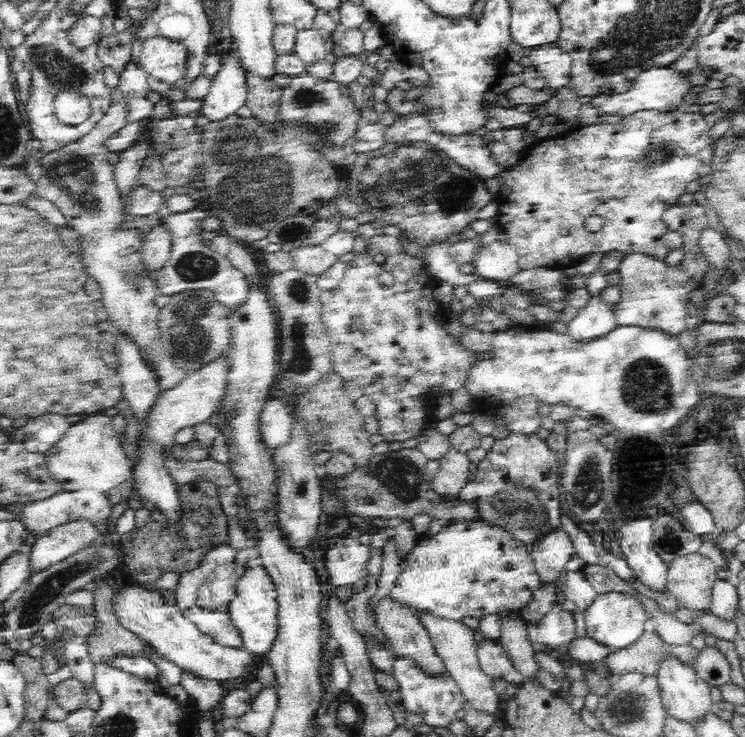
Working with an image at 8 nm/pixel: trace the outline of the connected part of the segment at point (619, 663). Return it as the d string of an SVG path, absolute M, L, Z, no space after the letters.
M644 632L628 648L610 653L604 664L611 674L642 673L650 676L658 672L660 662L673 654L682 662L692 664L700 650L688 645L676 646L667 643L656 633Z

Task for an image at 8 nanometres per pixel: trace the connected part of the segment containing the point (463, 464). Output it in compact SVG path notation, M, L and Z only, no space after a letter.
M451 448L440 460L440 468L431 485L446 501L459 498L459 492L468 482L471 460L467 453Z

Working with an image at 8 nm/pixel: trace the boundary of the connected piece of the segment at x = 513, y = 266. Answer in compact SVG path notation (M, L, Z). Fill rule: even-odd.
M500 240L480 246L472 264L472 273L479 278L504 285L509 285L511 278L521 271L516 249L510 243Z

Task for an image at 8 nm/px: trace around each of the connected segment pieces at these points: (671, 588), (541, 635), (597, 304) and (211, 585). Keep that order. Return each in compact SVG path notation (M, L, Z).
M698 552L674 558L667 566L665 591L675 595L680 605L696 613L707 611L720 568Z
M555 604L544 620L538 625L530 626L530 639L544 644L545 648L550 648L550 650L560 648L560 646L569 646L572 640L577 638L574 613Z
M601 295L593 296L590 302L577 312L577 315L567 323L567 334L580 343L595 341L597 338L602 338L605 334L612 332L617 327L613 305L605 302Z
M225 563L215 569L199 588L195 605L209 612L228 613L230 601L236 595L237 581L245 572L247 564Z

